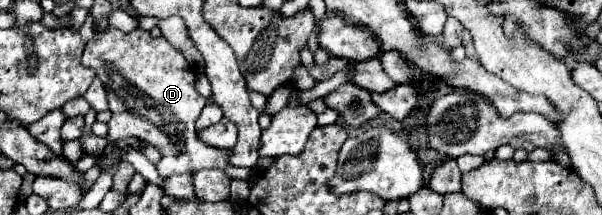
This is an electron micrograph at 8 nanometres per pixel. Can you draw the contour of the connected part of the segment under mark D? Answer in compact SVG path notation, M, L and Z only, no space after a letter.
M107 28L87 42L81 62L87 68L93 68L105 84L109 110L113 112L109 122L109 140L83 138L83 150L87 154L101 154L107 142L135 136L161 152L157 172L163 180L173 174L199 172L203 168L217 168L225 172L231 164L229 152L197 140L195 122L207 100L195 90L195 68L163 36L153 38L145 30L121 32L117 28Z

